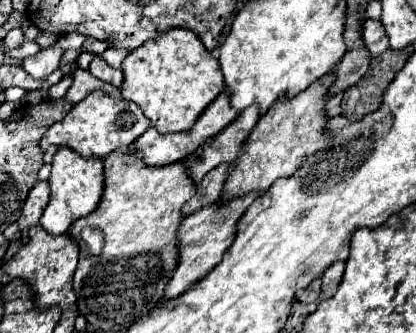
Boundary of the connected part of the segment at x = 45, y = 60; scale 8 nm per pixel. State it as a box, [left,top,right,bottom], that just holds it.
[24,33,84,79]

